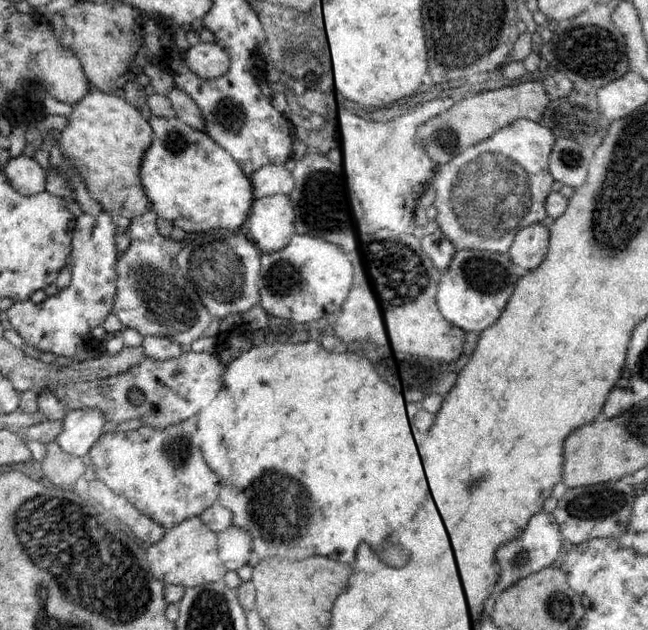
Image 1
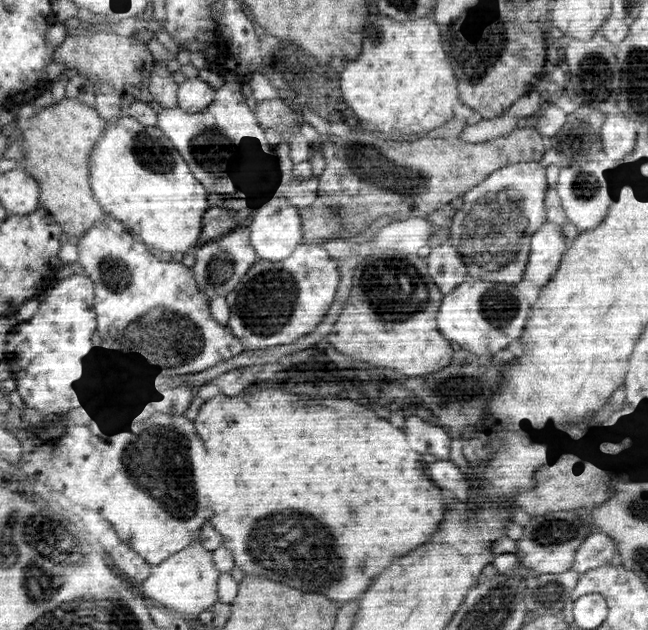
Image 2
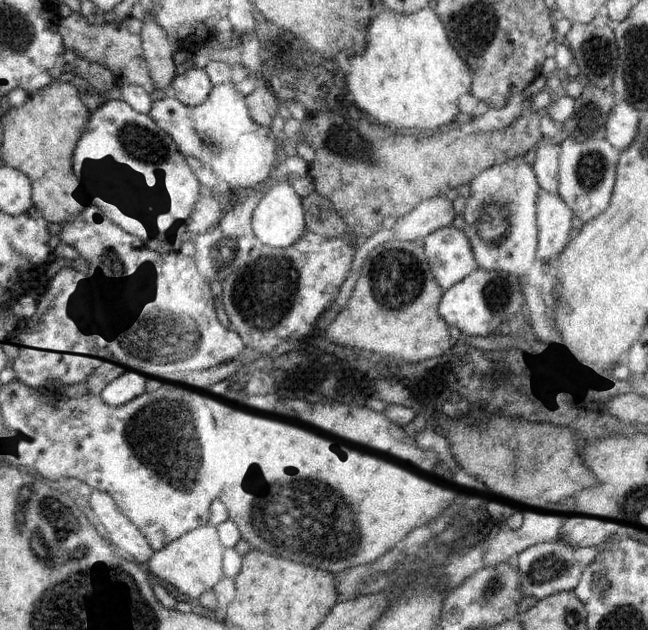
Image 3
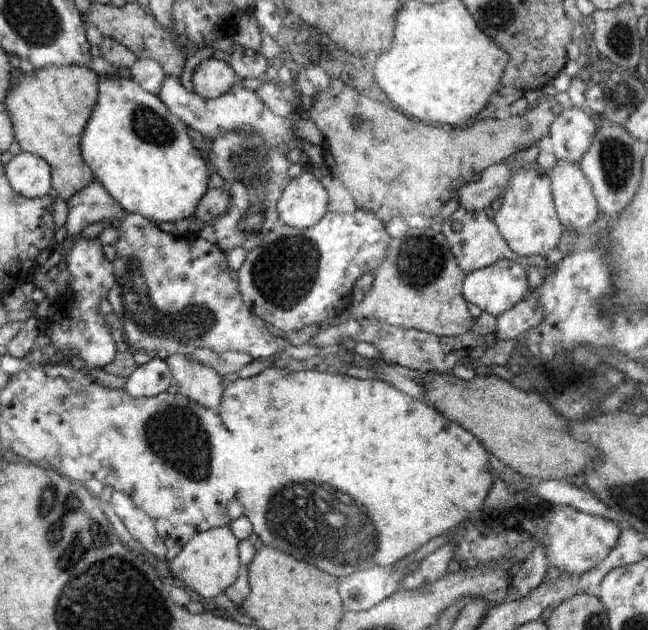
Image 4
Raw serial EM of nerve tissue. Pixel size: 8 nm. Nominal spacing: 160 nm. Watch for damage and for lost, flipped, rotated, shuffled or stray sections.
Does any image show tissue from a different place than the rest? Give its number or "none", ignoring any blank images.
none

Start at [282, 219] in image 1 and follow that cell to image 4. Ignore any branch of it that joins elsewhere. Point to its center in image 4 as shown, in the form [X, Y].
[304, 202]

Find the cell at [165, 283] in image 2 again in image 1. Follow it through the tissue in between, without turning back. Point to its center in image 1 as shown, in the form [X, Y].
[158, 300]

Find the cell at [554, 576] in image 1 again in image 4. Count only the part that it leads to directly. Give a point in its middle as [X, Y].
[580, 627]

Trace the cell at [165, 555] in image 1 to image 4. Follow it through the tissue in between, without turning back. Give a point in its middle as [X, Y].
[209, 563]

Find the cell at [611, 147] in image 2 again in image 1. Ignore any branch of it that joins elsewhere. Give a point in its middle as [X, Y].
[624, 96]

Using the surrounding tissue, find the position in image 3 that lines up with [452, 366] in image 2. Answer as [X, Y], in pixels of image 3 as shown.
[449, 356]

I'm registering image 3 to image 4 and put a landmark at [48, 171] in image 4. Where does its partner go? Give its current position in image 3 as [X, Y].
[29, 188]

